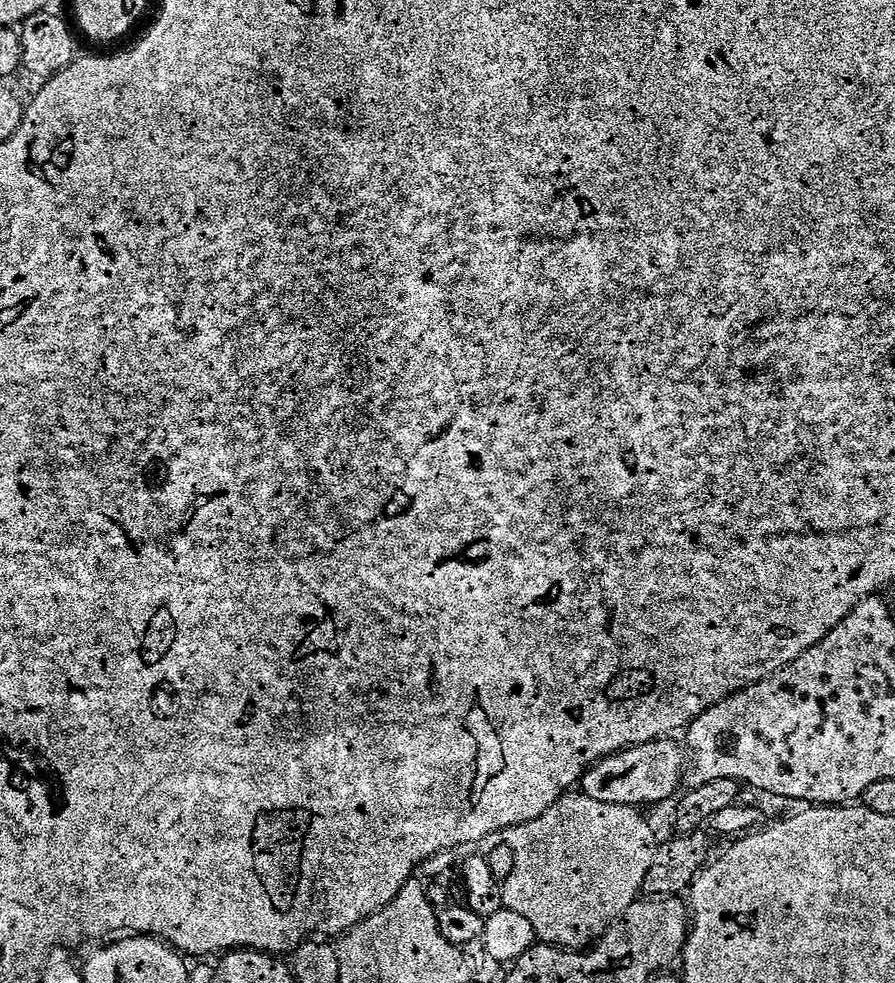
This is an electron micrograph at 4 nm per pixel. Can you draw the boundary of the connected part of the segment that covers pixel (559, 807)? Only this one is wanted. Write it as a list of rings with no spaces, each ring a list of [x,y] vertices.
[[[573,790],[554,802],[542,818],[508,829],[506,842],[510,850],[514,850],[514,874],[503,881],[504,903],[514,910],[514,914],[530,918],[537,941],[565,950],[587,949],[631,904],[636,903],[658,847],[656,832],[642,813],[640,808],[610,806],[610,802],[598,802]]]

